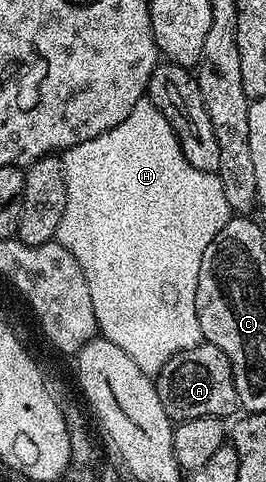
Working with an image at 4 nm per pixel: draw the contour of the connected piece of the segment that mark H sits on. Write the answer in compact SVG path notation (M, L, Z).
M143 98L132 106L132 114L120 122L120 126L112 126L104 134L92 138L88 142L80 142L76 146L65 149L61 153L62 169L66 179L66 201L64 202L64 218L60 218L60 226L56 237L57 243L65 246L76 258L80 270L86 279L88 294L92 298L92 310L96 314L98 332L108 342L116 342L140 370L148 374L156 374L176 354L180 354L189 348L195 348L203 343L200 322L196 318L196 286L200 278L200 262L204 258L204 250L208 250L208 242L224 230L226 223L232 219L232 213L228 206L228 198L224 198L224 186L220 182L217 172L205 172L196 170L188 158L184 158L178 136L172 130L168 118L156 110L154 103L149 98Z

